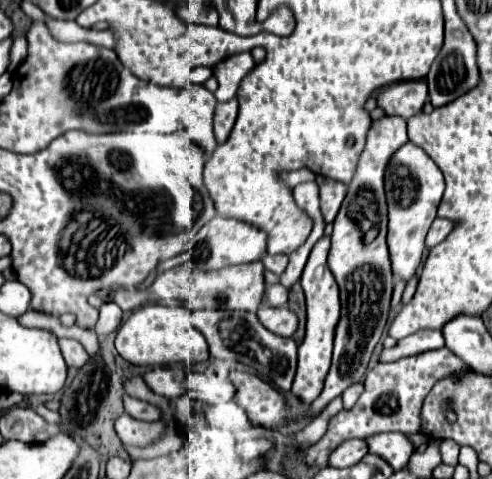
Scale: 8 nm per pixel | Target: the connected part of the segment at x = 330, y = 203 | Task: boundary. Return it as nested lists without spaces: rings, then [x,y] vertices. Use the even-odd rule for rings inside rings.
[[[323,175],[317,177],[317,185],[321,189],[321,213],[325,223],[333,223],[339,205],[347,193],[347,185],[335,179],[323,179]]]

